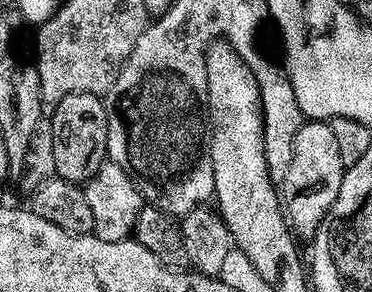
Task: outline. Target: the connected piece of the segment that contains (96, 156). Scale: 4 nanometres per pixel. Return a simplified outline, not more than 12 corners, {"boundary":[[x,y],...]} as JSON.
{"boundary":[[74,92],[50,115],[55,177],[83,184],[108,158],[98,94]]}

